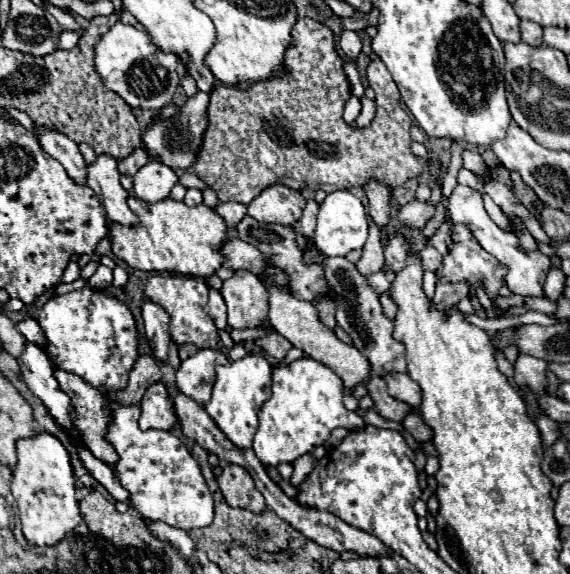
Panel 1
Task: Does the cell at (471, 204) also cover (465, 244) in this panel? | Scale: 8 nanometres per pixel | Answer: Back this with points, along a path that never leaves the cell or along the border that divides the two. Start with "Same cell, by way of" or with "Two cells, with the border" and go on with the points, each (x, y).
Two cells, with the border (453, 225), (464, 225), (468, 228), (474, 235), (476, 242), (507, 268), (505, 283)

